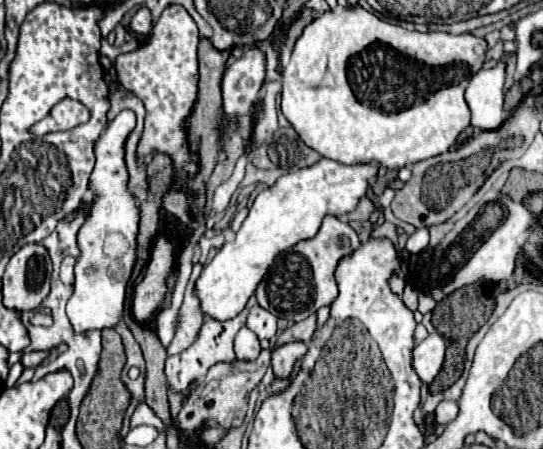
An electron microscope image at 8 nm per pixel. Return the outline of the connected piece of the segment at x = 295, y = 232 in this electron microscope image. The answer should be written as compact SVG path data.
M322 157L310 167L278 177L272 187L260 191L240 231L232 241L222 245L208 265L204 265L200 279L196 281L196 295L202 313L218 321L236 317L246 307L250 295L254 295L278 253L294 247L294 243L300 243L302 239L312 239L326 215L338 217L352 213L360 199L368 195L372 181L378 177L378 169L380 167L374 167L374 163L344 165Z

